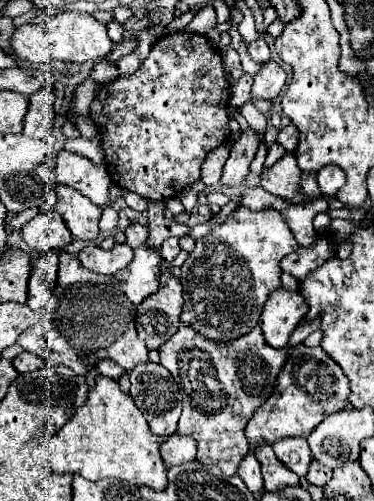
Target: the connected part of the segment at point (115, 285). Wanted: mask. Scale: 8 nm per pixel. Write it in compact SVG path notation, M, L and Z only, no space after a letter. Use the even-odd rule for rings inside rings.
M132 224L126 228L126 244L134 250L132 262L110 276L99 275L99 282L84 282L84 268L80 266L76 254L62 250L58 284L54 288L54 298L42 308L44 326L26 330L18 344L38 354L46 364L64 364L76 374L84 376L98 358L112 358L120 368L132 370L138 362L148 360L148 348L136 338L134 310L136 306L154 290L158 290L160 280L160 254L156 248L148 246L148 228L142 224Z

